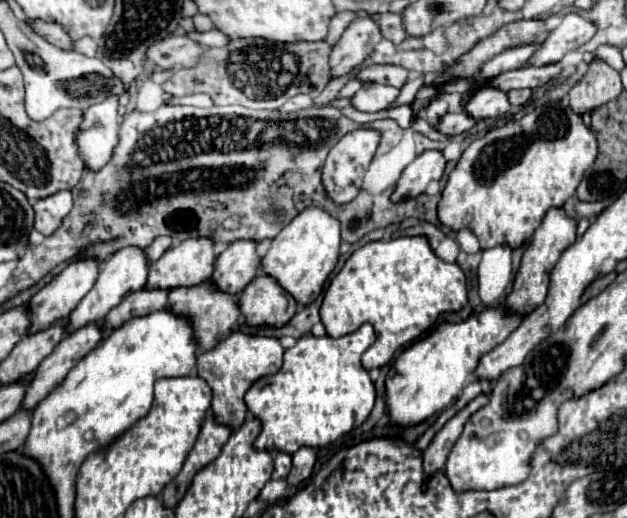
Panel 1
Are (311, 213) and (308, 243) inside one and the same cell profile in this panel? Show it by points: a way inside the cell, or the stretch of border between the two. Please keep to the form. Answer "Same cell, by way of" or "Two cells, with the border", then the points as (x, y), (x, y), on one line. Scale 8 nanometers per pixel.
Same cell, by way of (309, 228)

